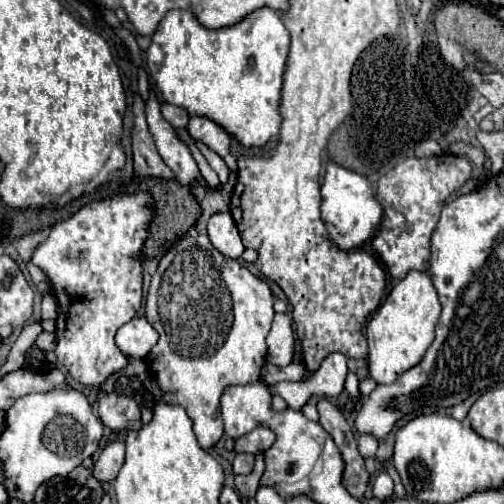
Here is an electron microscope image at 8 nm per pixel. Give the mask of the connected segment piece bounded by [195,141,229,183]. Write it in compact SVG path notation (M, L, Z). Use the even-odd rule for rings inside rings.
M195 141L195 145L197 145L197 147L199 147L199 151L205 155L205 159L209 161L209 165L213 167L213 171L219 175L221 183L225 183L225 181L227 181L227 175L229 175L229 167L225 165L225 161L223 161L217 153L209 153L209 149L207 149L201 141Z

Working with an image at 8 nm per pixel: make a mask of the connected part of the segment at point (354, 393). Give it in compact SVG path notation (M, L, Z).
M349 371L345 380L344 388L349 393L350 397L359 397L359 379L355 373Z

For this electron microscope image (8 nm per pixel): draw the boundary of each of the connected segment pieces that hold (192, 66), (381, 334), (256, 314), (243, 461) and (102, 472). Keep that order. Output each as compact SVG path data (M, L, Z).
M259 7L239 23L215 31L205 29L189 9L169 11L147 49L149 75L167 103L185 107L189 115L209 117L245 147L263 147L279 133L279 99L289 31L271 7Z
M409 271L401 281L397 281L365 327L365 337L369 341L371 379L375 379L377 383L393 383L401 373L417 365L433 343L439 315L441 303L429 271Z
M183 237L173 243L173 247L159 261L145 301L145 317L157 329L159 341L147 355L147 361L157 383L165 391L163 401L177 403L187 411L193 419L193 431L203 449L211 449L223 437L223 421L219 411L219 397L223 389L231 383L259 381L259 371L267 355L265 337L275 315L273 301L273 291L261 277L235 259L221 255L221 251L217 251L207 237Z
M239 453L233 461L233 471L235 473L251 473L253 471L253 461L255 461L255 455Z
M113 441L109 443L101 453L99 457L95 459L91 471L93 471L93 477L99 479L101 483L109 483L117 477L117 471L121 469L123 465L123 459L125 459L125 445L121 441Z

